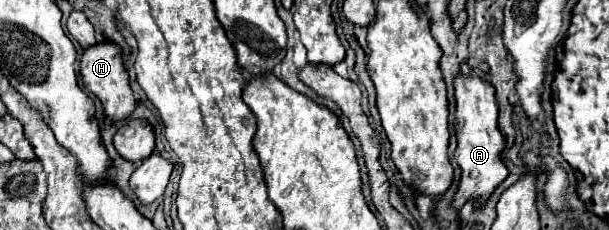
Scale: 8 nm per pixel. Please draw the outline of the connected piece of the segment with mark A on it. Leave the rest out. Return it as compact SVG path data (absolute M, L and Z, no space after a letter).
M459 74L455 78L455 98L457 98L455 132L459 140L455 150L455 160L461 168L461 180L453 196L451 208L459 212L467 200L477 200L479 204L487 204L495 188L507 178L507 168L501 160L501 152L505 150L505 136L497 126L499 106L493 86L477 76Z

